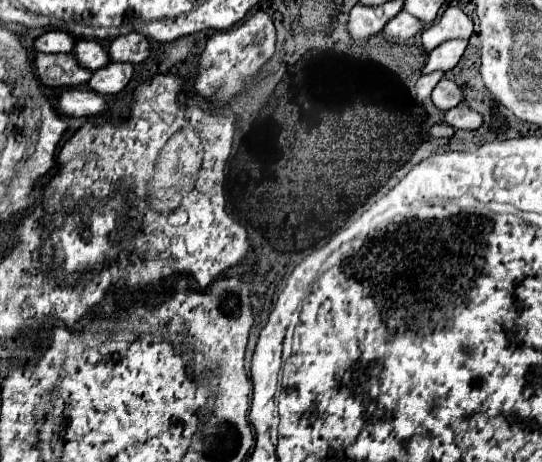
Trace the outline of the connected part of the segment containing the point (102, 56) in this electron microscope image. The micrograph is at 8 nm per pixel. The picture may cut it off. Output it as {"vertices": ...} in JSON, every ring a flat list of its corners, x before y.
{"vertices":[[79,39,75,45,75,57,81,65,87,65,91,71,97,71,111,63,107,47,95,39]]}

